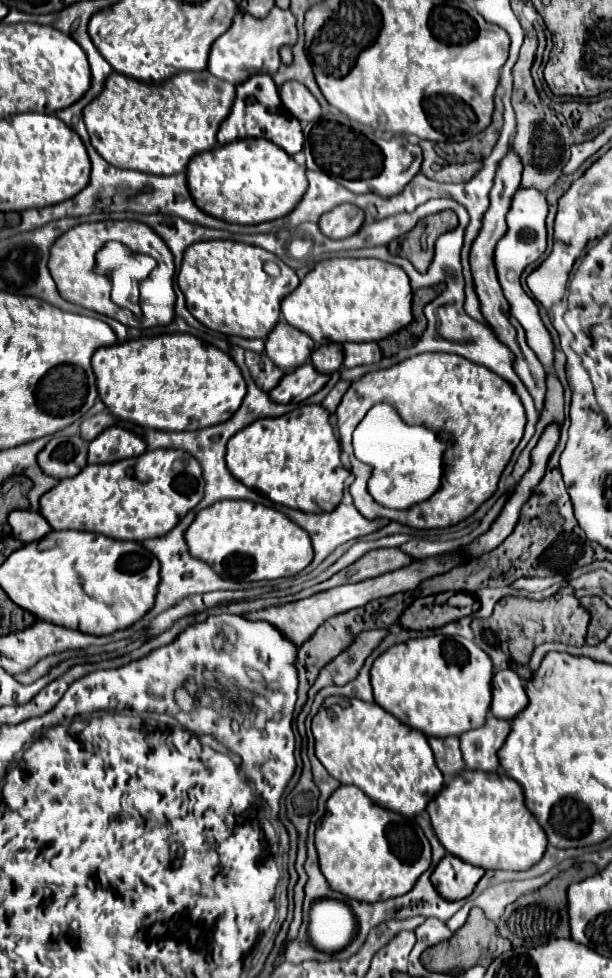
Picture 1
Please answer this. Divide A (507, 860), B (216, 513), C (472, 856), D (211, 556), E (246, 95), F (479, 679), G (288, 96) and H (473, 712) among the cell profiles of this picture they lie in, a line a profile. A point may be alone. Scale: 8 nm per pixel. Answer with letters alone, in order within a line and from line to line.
A C
B D
E
F H
G

